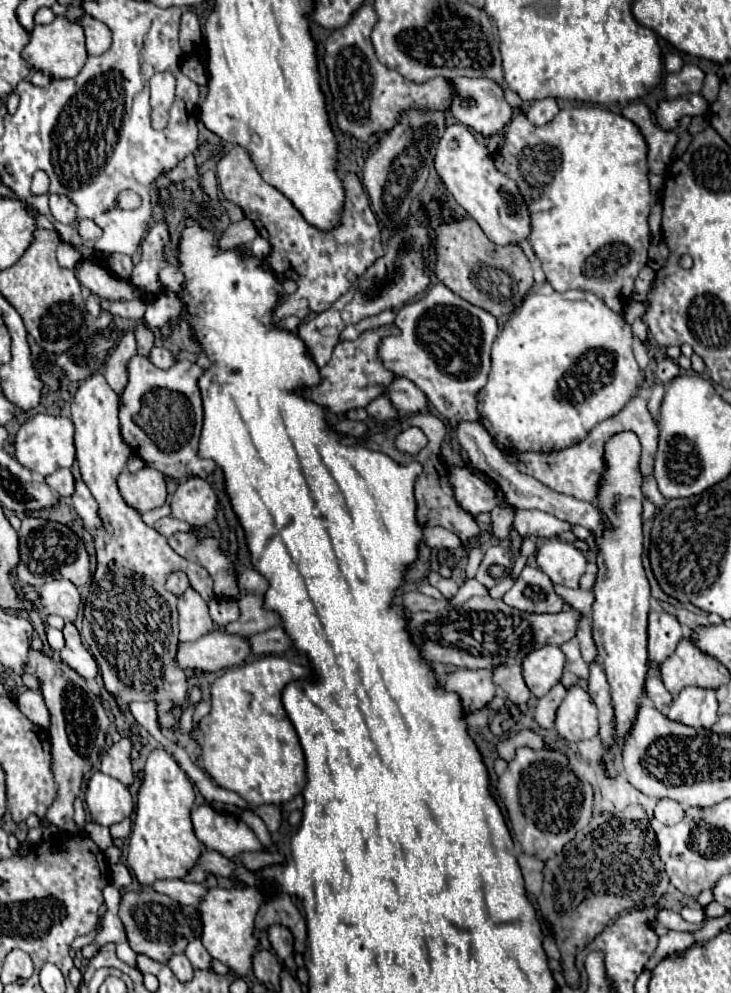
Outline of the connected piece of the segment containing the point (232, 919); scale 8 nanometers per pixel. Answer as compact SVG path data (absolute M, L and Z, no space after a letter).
M209 886L199 904L199 914L203 922L201 942L211 954L211 958L227 964L237 976L245 976L251 970L251 954L257 946L257 938L253 936L253 922L263 902L263 894L253 886L235 886L235 888L219 888Z

